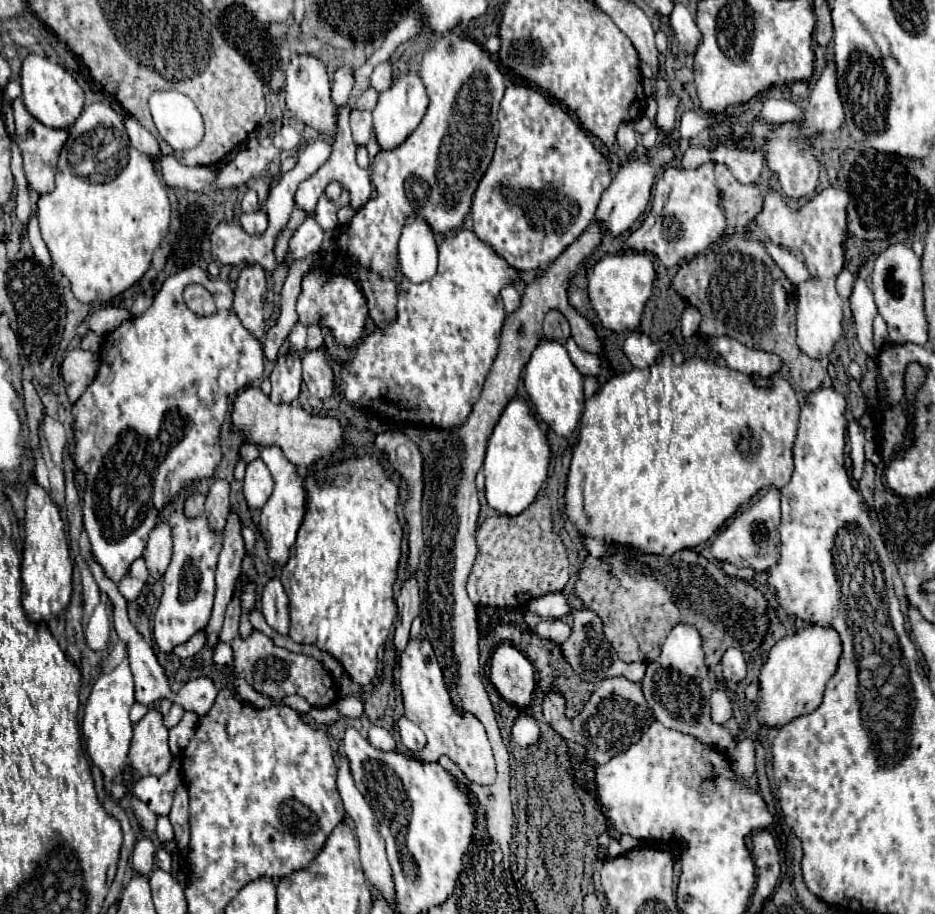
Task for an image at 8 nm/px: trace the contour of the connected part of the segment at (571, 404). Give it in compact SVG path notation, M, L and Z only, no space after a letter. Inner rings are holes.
M541 341L525 367L523 381L525 381L525 389L531 397L531 403L537 409L539 417L557 435L569 437L581 419L585 395L583 395L583 375L573 365L565 345L559 341Z

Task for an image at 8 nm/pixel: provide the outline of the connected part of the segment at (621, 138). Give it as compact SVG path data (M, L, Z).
M623 123L617 131L617 143L619 143L619 149L625 153L625 155L631 155L637 147L637 133L633 131L633 125L631 123Z

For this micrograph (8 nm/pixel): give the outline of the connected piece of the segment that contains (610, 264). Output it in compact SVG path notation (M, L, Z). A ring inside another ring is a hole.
M623 253L623 255L607 255L599 259L589 277L589 299L591 305L603 321L607 317L607 329L611 331L633 331L639 327L643 307L651 297L651 283L655 281L655 269L651 259L645 253Z

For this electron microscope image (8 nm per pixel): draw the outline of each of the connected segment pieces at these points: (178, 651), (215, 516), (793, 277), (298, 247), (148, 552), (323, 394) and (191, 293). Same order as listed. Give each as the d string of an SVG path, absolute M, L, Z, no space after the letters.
M197 631L187 643L181 643L179 647L175 647L173 649L173 653L177 655L177 657L193 657L203 645L205 645L205 641L207 641L207 635L205 635L205 631Z
M215 479L209 489L207 505L205 505L205 517L211 523L211 527L215 527L215 531L223 531L229 511L231 511L229 483L223 479Z
M761 241L761 243L765 247L765 251L775 259L775 263L781 267L781 271L789 277L789 281L793 285L799 285L799 283L809 279L809 271L797 255L793 255L789 249L783 249L783 247L779 247L771 241Z
M307 217L293 233L289 241L289 249L285 255L285 265L291 265L297 259L305 259L311 253L317 253L321 247L323 231L313 217Z
M159 523L151 531L151 537L149 537L147 549L145 549L145 561L147 561L147 569L149 569L149 581L147 581L149 587L165 575L165 569L171 561L171 549L173 549L171 529L167 523Z
M325 349L305 351L303 355L303 381L311 395L319 397L321 401L331 399L335 389L335 373L329 365Z
M197 283L187 285L183 299L185 299L185 305L191 311L195 311L197 315L209 315L215 311L215 303L211 299L211 293L203 285L197 285Z

